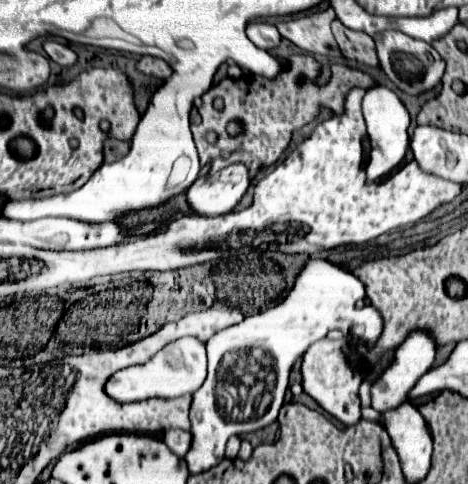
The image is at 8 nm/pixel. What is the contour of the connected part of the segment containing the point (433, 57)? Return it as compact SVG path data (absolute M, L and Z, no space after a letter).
M388 30L382 32L380 36L374 36L376 50L378 50L378 60L380 68L386 72L386 76L396 84L398 90L410 94L410 96L420 96L432 88L436 88L442 82L442 74L446 68L446 62L442 56L432 48L432 44L410 38L398 30Z

